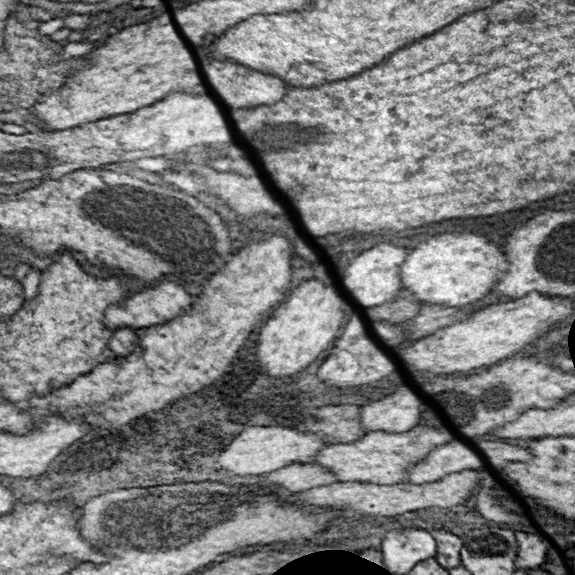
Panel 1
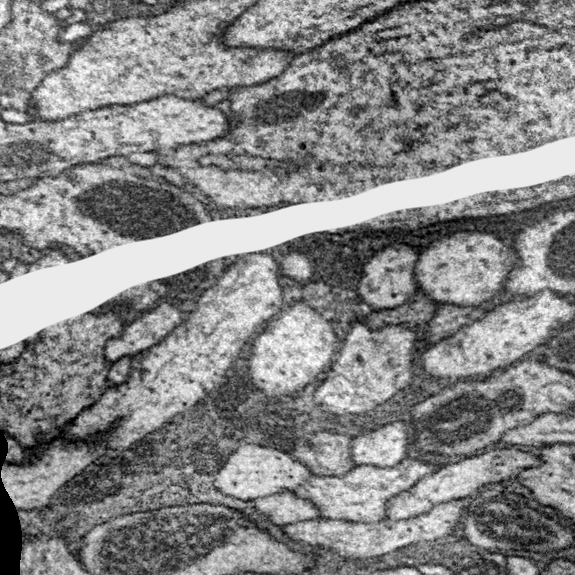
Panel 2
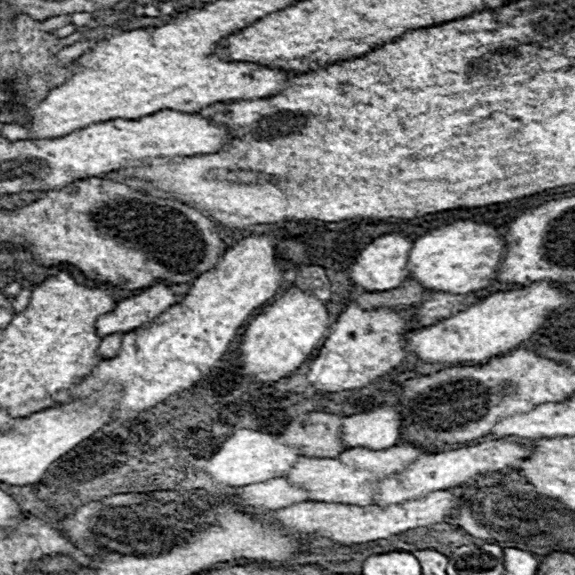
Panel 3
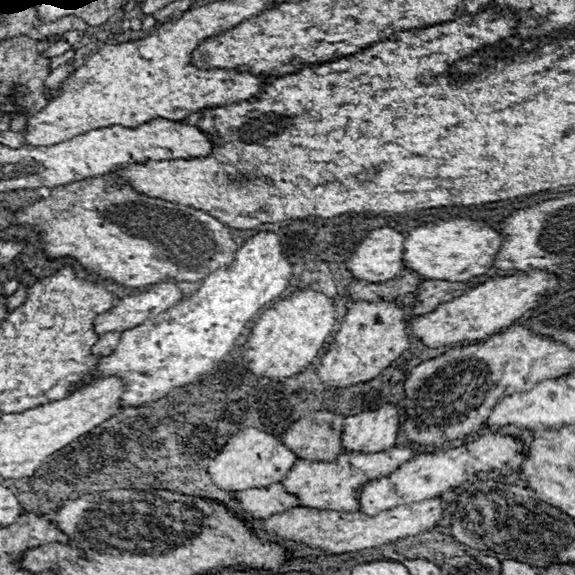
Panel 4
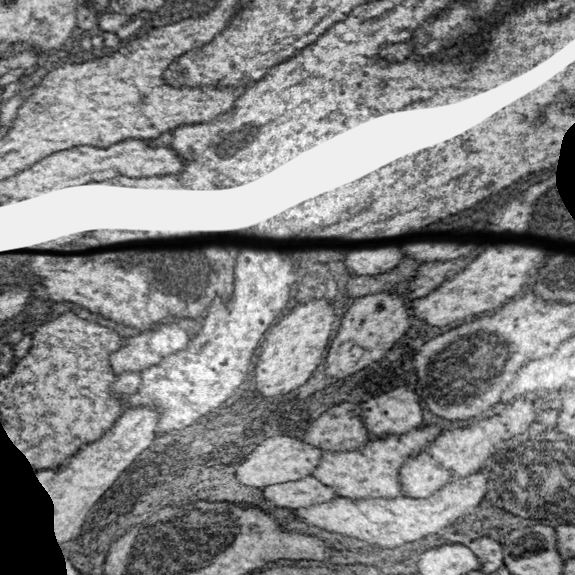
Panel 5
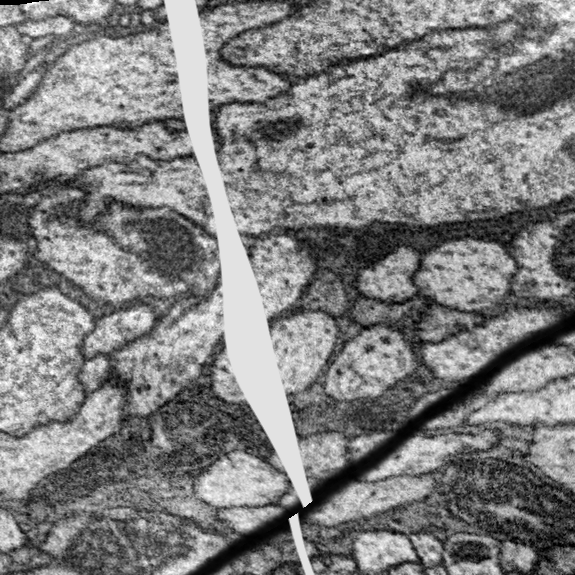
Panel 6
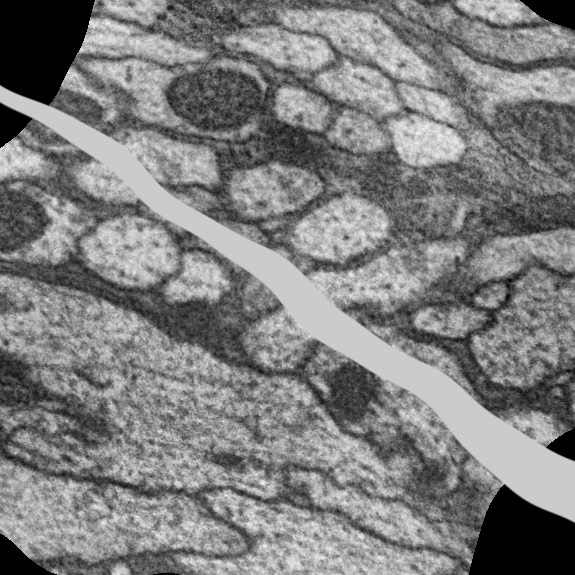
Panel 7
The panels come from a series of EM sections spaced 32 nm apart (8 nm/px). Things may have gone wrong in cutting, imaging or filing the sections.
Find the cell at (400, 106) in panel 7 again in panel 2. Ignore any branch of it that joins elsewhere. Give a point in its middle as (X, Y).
(360, 496)

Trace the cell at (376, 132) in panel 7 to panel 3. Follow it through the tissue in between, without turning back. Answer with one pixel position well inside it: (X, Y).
(316, 435)

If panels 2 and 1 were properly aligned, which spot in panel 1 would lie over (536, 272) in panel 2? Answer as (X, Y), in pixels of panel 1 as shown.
(522, 275)

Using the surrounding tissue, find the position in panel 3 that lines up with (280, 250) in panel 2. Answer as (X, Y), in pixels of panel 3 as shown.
(276, 235)

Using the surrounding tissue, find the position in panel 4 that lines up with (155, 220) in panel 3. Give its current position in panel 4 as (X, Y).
(164, 220)

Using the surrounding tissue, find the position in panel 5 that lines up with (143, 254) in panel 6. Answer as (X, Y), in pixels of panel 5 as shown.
(155, 275)

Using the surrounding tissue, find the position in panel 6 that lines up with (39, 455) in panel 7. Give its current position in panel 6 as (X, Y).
(449, 44)

